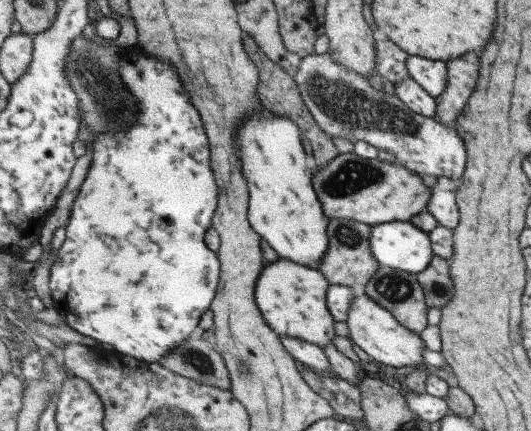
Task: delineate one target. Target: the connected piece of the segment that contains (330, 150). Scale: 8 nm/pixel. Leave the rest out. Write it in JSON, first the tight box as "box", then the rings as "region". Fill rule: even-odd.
{"box":[243,34,341,168],"region":[[[247,34],[243,38],[243,43],[248,54],[250,54],[251,58],[255,60],[255,63],[259,67],[260,88],[258,89],[258,95],[263,106],[274,114],[284,115],[299,124],[303,136],[312,144],[317,168],[324,168],[341,153],[336,148],[336,144],[332,142],[332,136],[323,131],[311,113],[311,110],[307,107],[307,103],[303,101],[303,95],[299,89],[299,84],[296,83],[294,75],[284,70],[285,68],[280,63],[271,59],[265,53],[265,50],[260,48],[260,45],[252,35]]]}

